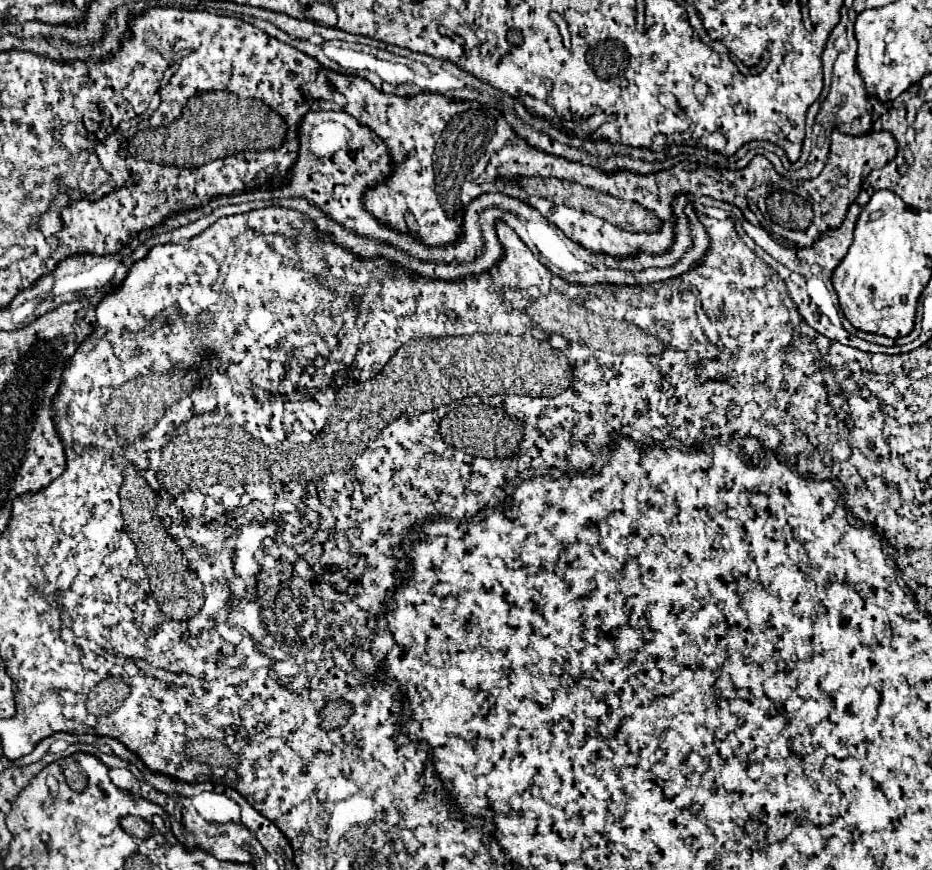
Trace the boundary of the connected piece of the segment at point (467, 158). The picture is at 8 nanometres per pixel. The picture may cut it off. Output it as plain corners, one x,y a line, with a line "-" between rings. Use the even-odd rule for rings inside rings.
331,73
329,79
331,85
347,97
345,111
353,115
361,125
367,125
387,145
391,153
393,171
387,181
371,185
363,193
361,201
365,211
369,211
375,219
383,221
393,231
403,231
405,215
413,215
415,223
419,225
423,245
427,247
445,247
461,239
465,207
473,199
483,193
505,193
539,209
547,221
557,225
571,241
579,243
591,253
605,253
611,257
633,257
637,253
661,255
671,249
675,237
675,221
671,215
673,195
705,195
731,203
735,201
735,193
751,193
751,185
779,185
781,181
781,175
763,155
755,155
753,161
741,171
715,169
683,161
669,171
653,175
635,175
627,171
605,175
581,163
571,163
567,159
559,159
555,155
547,155
529,147
521,137
515,135
515,131
511,131
501,111
493,107
475,101
447,99
433,93
421,93
411,99
387,95
383,91
377,91
369,81
353,75
-
499,175
505,175
507,183
495,183
495,177
-
517,175
571,179
601,193
609,193
625,201
637,201
645,209
659,215
661,227
655,233
627,233
585,211
569,207
543,209
541,197
525,197
525,191
521,191
521,187
509,183
509,177

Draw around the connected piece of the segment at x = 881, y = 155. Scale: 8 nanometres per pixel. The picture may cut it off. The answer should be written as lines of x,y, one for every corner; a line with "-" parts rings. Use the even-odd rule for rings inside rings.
835,129
831,135
831,153
827,159
827,169
843,171
843,175
859,173
859,177
865,181
873,169
887,165
895,157
895,153
897,153
897,143
895,143
891,133
871,131
871,133
861,135
861,137
849,137
849,135
843,135

